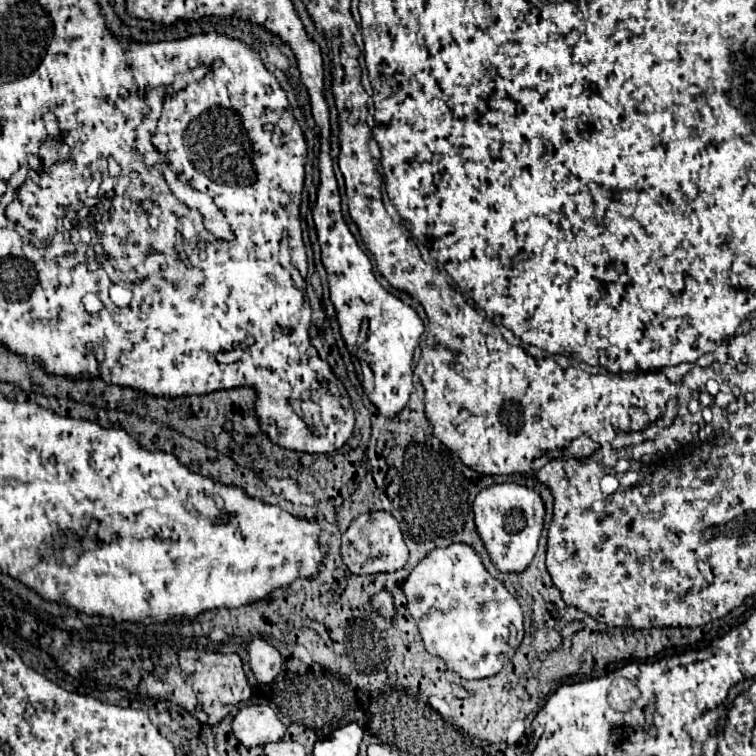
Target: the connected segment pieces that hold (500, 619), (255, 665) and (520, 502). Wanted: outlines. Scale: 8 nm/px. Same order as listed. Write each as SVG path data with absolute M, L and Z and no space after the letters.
M468 544L432 550L408 576L404 594L428 654L442 658L464 680L498 674L523 640L524 616L518 601L500 580L488 574Z
M254 638L250 642L248 654L250 654L250 668L260 684L268 684L280 674L282 670L280 652L264 638Z
M504 482L504 484L494 484L490 488L484 488L476 496L472 510L474 510L476 532L480 540L484 540L484 546L488 548L488 554L496 570L500 572L526 570L536 554L538 538L542 534L542 524L544 524L542 498L534 490L528 490L526 486Z

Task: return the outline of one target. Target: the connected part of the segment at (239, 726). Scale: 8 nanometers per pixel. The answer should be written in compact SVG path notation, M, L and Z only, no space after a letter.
M254 704L242 708L234 716L232 732L246 748L252 748L264 746L268 742L278 742L284 736L286 726L270 706Z

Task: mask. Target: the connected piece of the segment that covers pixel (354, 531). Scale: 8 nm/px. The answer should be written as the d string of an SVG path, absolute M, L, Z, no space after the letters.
M368 512L352 520L342 536L342 560L352 574L376 574L400 570L408 560L402 530L390 512Z

